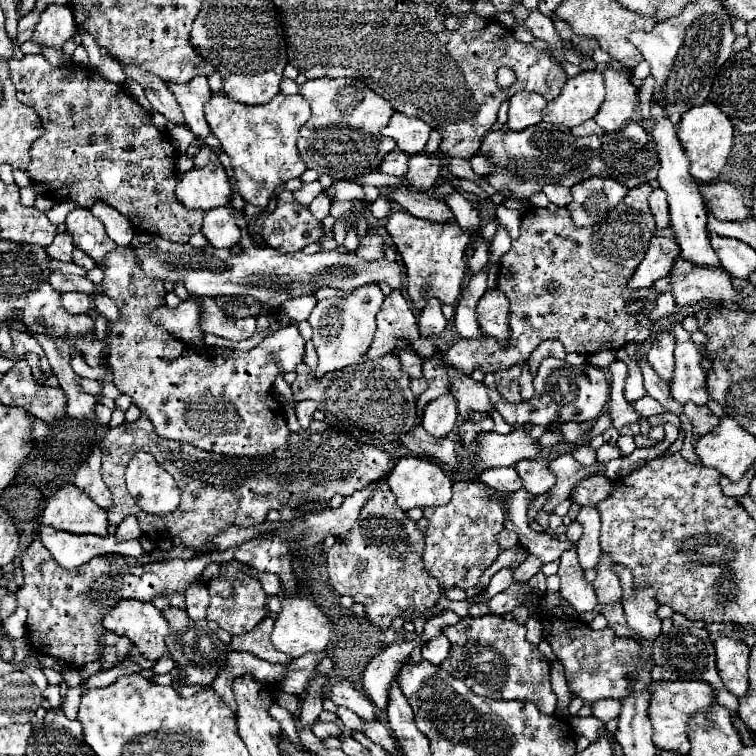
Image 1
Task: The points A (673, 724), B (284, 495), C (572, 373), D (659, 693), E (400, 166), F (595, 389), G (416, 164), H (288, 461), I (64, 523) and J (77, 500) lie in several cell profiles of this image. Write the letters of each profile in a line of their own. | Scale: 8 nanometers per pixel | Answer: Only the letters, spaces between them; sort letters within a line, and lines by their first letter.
A D
B H
C F
E
G
I J

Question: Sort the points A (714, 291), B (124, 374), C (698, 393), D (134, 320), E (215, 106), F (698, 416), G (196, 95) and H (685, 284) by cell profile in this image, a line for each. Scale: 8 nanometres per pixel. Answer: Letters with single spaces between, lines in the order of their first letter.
A H
B D
C
E
F
G

